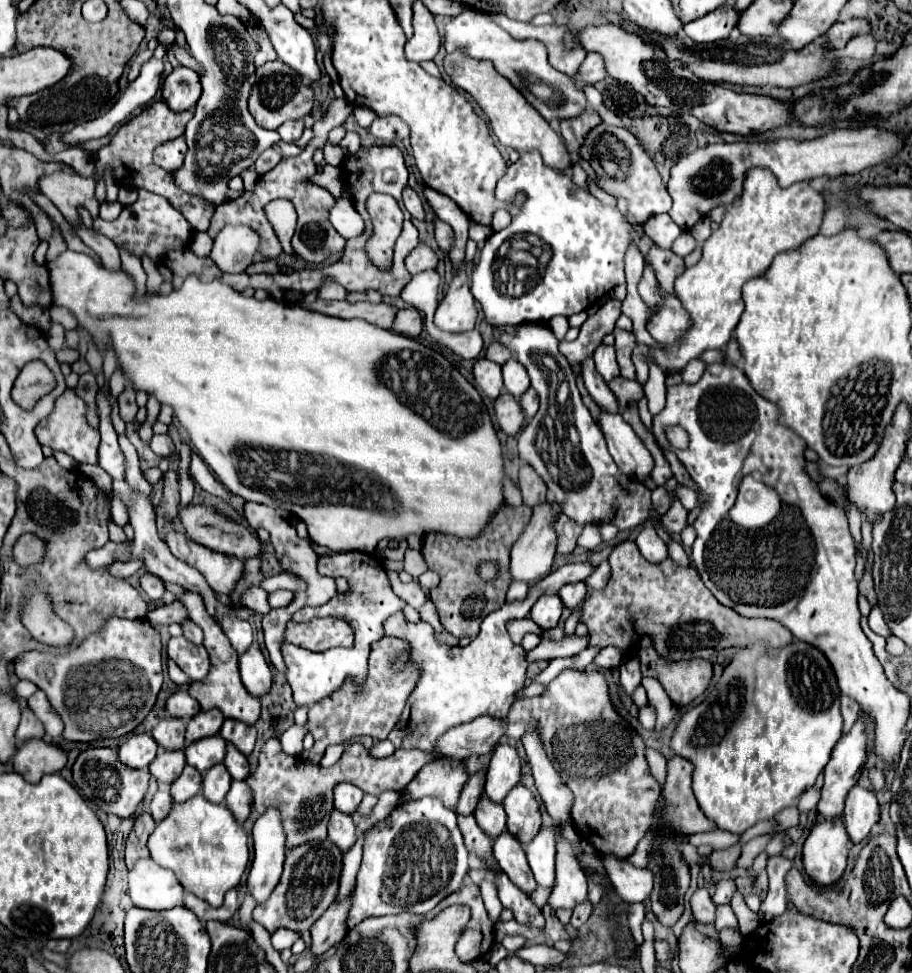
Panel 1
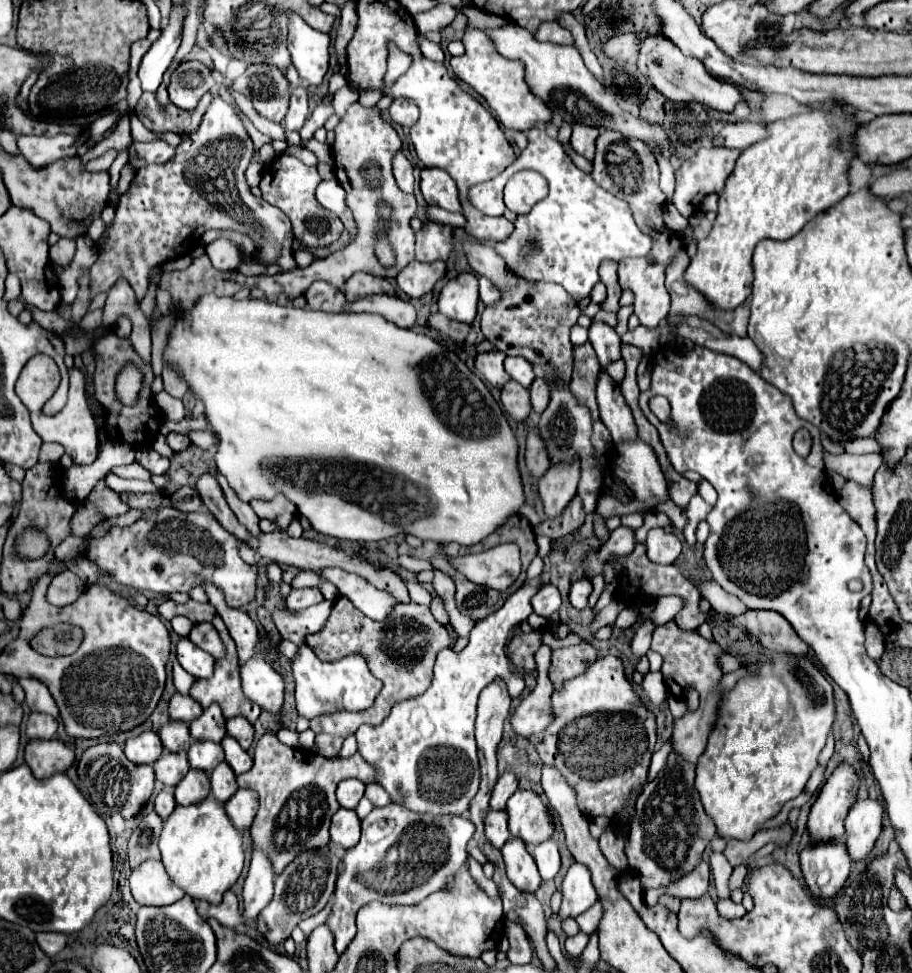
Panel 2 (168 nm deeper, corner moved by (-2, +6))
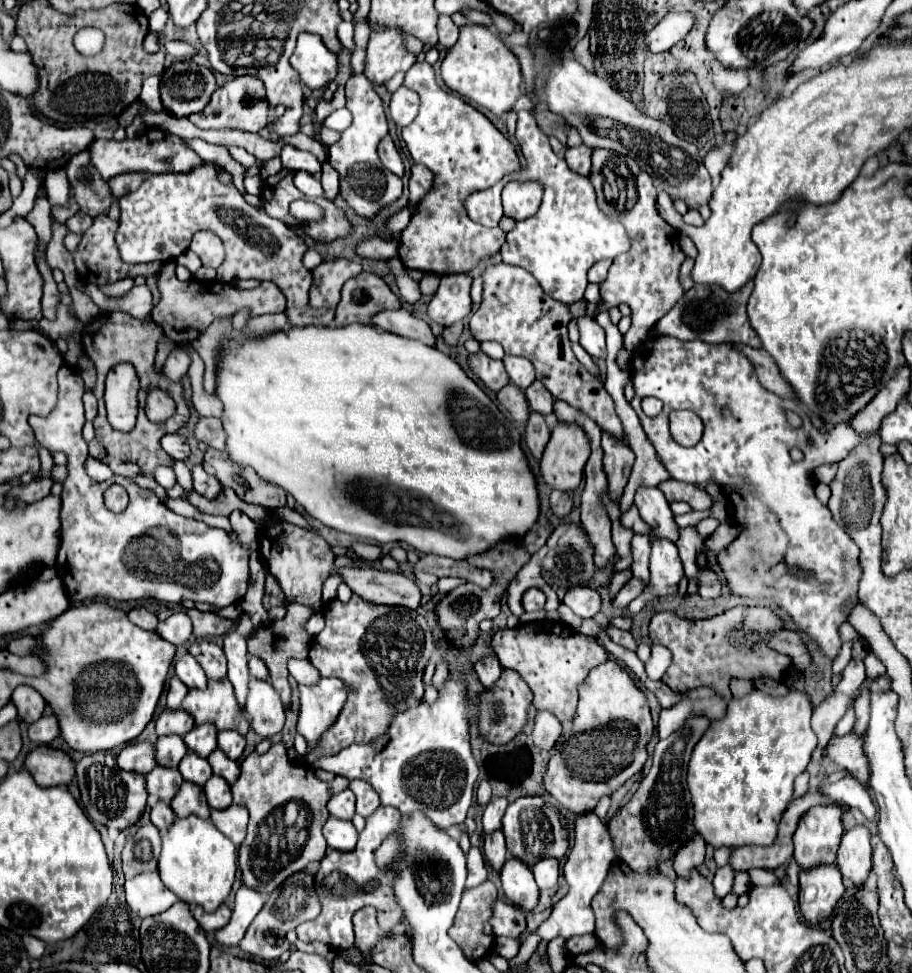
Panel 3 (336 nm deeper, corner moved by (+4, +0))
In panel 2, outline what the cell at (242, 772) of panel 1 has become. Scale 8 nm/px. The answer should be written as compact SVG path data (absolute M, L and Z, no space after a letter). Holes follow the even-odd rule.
M225 737L221 741L221 747L225 751L225 761L231 765L231 769L235 771L235 775L241 775L245 771L251 769L251 757L245 749L241 749L241 745L233 739L233 737Z

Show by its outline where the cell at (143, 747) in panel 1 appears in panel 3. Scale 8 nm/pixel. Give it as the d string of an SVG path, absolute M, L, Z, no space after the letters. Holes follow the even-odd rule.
M147 741L139 743L129 743L119 755L117 755L117 765L125 771L135 771L147 775L157 763L155 763L155 749Z

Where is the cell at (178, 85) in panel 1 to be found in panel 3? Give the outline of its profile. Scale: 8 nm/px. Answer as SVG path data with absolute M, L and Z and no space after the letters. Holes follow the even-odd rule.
M191 61L173 63L161 77L163 107L175 117L199 113L215 89L217 85L211 69Z

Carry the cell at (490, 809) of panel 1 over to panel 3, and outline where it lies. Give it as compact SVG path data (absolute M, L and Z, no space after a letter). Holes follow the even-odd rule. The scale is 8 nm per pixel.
M501 829L493 831L493 833L487 833L483 837L483 853L485 857L489 859L491 867L495 871L501 871L503 867L503 861L507 859L507 849L505 849L505 837L501 833Z

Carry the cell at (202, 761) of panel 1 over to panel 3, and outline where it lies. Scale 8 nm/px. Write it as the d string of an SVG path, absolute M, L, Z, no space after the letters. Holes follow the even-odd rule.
M187 751L187 755L181 759L179 771L183 779L197 783L197 785L205 785L207 779L213 775L213 771L209 769L209 761L203 757L197 757L197 753L193 751Z

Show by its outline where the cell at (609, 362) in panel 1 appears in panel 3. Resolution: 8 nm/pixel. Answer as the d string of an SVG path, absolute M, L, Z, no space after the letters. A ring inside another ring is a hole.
M581 317L579 319L579 333L581 333L581 347L593 357L593 359L605 359L605 331L593 317Z

